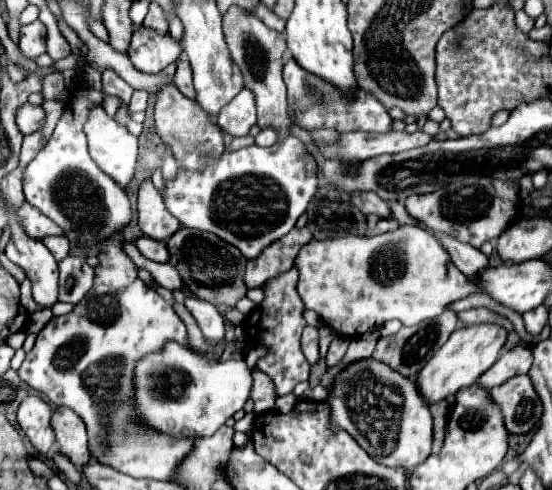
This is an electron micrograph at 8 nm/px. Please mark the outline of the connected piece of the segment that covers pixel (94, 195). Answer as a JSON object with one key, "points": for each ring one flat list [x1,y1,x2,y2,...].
{"points":[[73,95,51,139,27,165,23,175,25,201,55,221,71,243,85,245,97,245,99,239,111,237,131,221,129,197,109,175,99,171,87,153,87,137,83,133,83,125,95,107,101,107,101,103]]}

